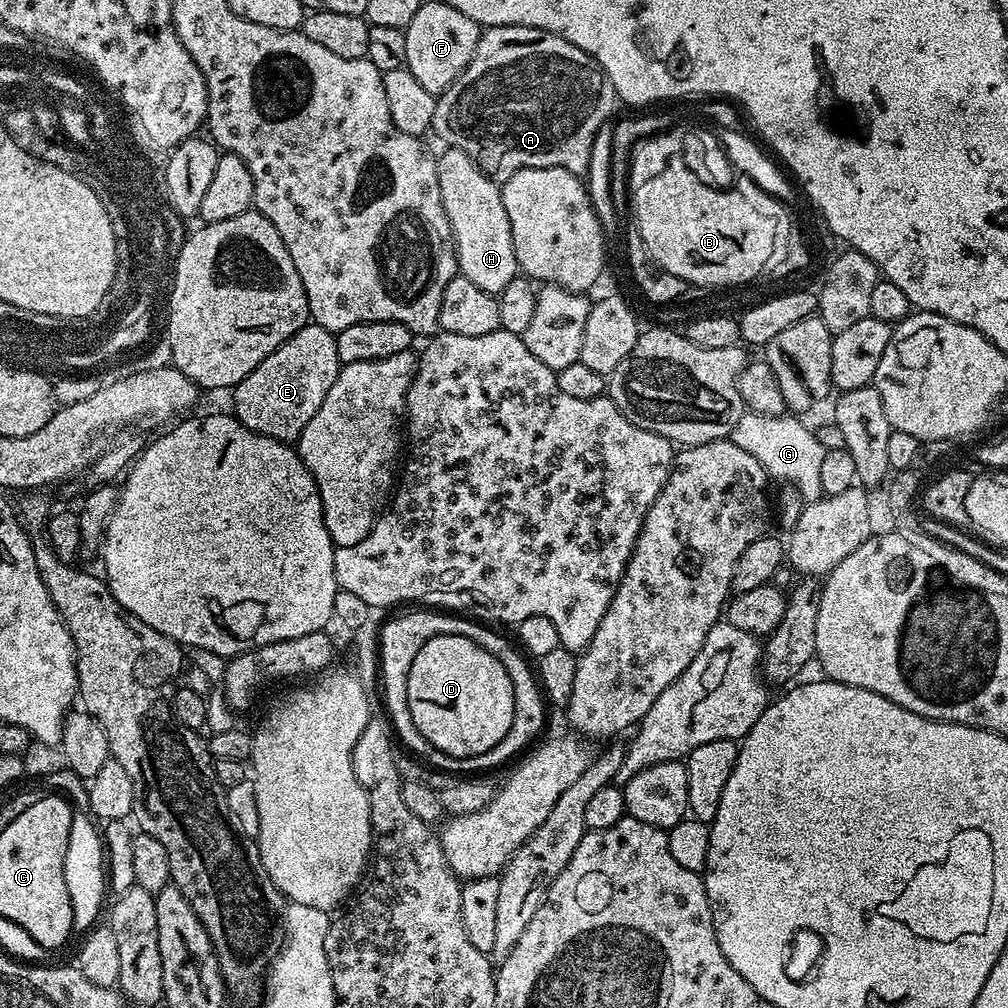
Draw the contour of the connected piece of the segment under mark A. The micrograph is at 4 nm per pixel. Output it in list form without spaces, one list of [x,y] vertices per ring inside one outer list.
[[[494,26],[481,31],[480,41],[466,70],[462,70],[462,74],[458,74],[456,81],[436,97],[432,132],[435,135],[440,135],[448,148],[457,148],[466,153],[491,180],[497,182],[510,179],[523,168],[565,168],[577,174],[584,174],[588,163],[592,160],[592,147],[596,144],[596,135],[599,134],[600,127],[608,119],[610,119],[609,121],[613,119],[612,111],[615,110],[616,104],[618,105],[618,97],[614,86],[599,64],[592,59],[590,54],[586,54],[578,46],[566,42],[566,38],[562,38],[557,32],[547,32],[541,28],[531,28],[530,26]]]

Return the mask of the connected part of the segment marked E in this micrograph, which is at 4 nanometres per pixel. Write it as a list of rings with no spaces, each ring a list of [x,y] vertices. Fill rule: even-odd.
[[[310,322],[298,330],[298,334],[282,342],[278,350],[270,353],[236,385],[231,393],[232,404],[236,407],[234,415],[251,432],[295,442],[302,430],[306,430],[306,422],[318,414],[318,406],[322,406],[330,386],[334,386],[341,367],[335,335]]]

